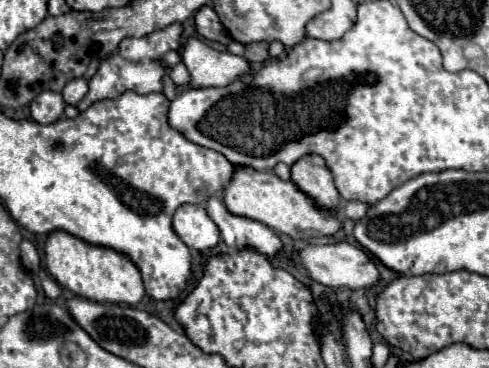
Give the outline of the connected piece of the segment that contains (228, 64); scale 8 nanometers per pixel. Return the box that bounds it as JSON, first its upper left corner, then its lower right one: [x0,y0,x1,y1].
[182,36,250,88]

